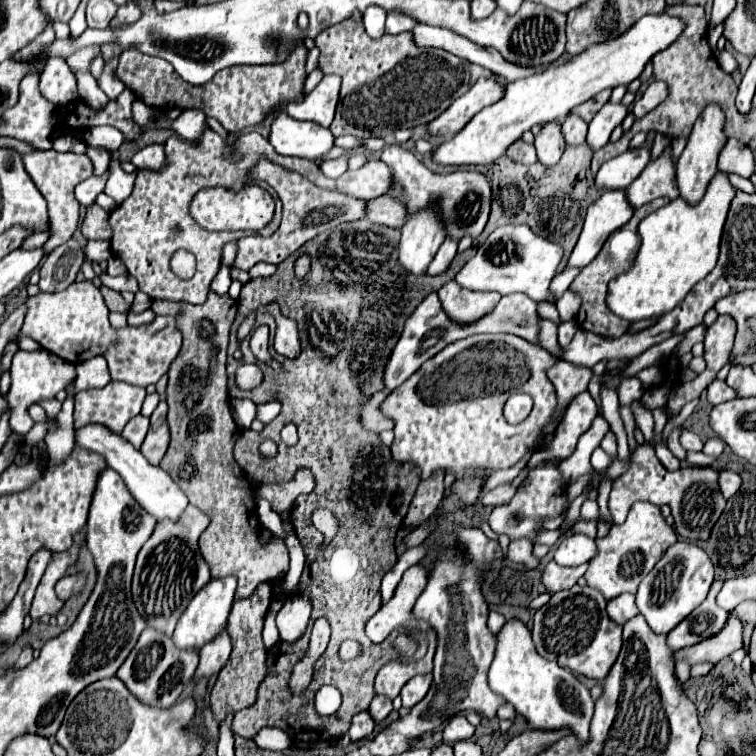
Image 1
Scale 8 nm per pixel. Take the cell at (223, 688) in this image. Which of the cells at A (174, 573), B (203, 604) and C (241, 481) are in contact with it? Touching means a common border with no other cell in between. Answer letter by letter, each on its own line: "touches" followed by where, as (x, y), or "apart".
A: apart
B: touches (229, 614)
C: touches (253, 592)

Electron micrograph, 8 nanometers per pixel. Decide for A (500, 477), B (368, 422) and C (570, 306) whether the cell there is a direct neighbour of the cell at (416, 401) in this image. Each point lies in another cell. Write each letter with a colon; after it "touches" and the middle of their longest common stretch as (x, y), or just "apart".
A: touches (510, 467)
B: touches (386, 415)
C: apart

